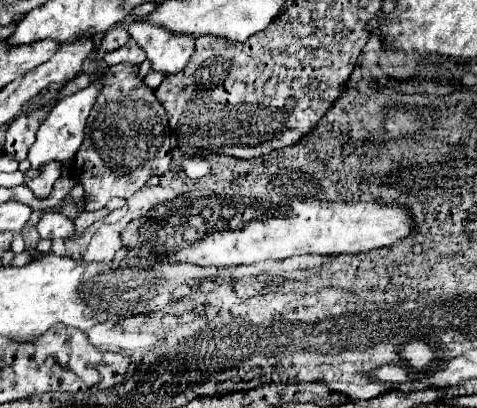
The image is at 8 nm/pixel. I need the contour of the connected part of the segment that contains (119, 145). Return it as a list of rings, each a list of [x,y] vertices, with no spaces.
[[[116,64],[104,74],[82,74],[68,82],[58,98],[70,96],[80,88],[86,88],[96,78],[104,76],[104,90],[100,92],[86,122],[86,138],[76,152],[72,176],[80,182],[88,194],[86,210],[100,210],[114,196],[130,198],[152,176],[162,176],[170,168],[170,126],[166,110],[154,96],[154,90],[138,76],[136,64]]]

